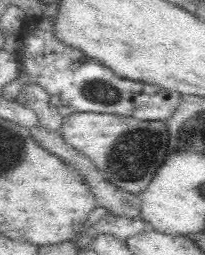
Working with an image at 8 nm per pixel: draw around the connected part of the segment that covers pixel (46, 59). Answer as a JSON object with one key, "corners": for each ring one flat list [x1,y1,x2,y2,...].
{"corners":[[40,19,36,22,33,30,24,32,24,65,28,77,40,85,44,85,46,91,52,96,58,96,61,104,69,108,73,113,95,112,132,117,136,120,166,120,177,107,181,94,154,86,153,84,141,83,132,79,120,78,116,73,105,68,95,59,90,60,75,48,68,47,58,42,51,31,51,19]]}

